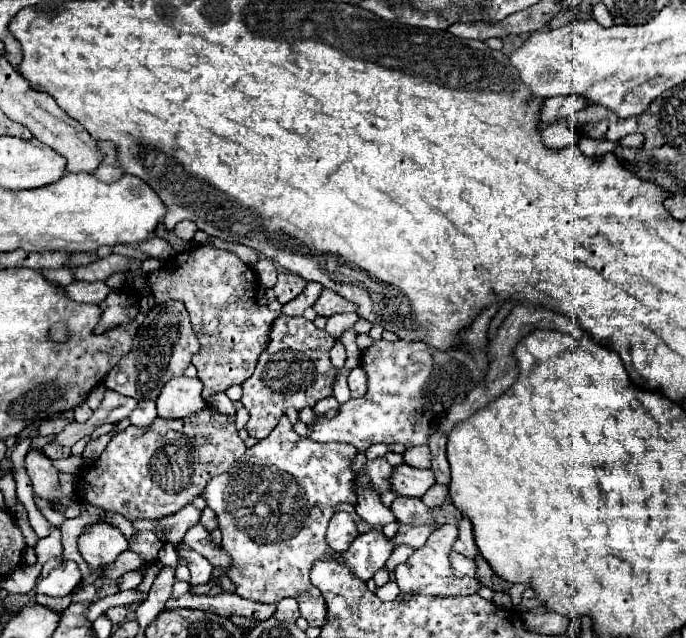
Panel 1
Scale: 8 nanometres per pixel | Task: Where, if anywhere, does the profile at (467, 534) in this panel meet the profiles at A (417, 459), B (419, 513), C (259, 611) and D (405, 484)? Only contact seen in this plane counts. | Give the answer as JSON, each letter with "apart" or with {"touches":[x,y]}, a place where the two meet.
{"A":"apart","B":"apart","C":"apart","D":"apart"}

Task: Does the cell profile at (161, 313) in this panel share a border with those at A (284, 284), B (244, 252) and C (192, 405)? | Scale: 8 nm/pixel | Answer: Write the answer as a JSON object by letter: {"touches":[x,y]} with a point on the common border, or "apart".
{"A":"apart","B":"apart","C":{"touches":[166,382]}}

